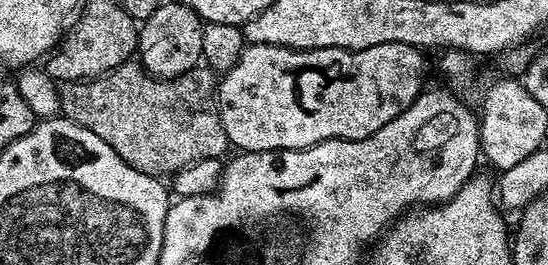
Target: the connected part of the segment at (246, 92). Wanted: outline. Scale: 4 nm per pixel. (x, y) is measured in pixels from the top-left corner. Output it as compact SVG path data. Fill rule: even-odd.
M382 42L382 46L370 46L366 50L346 50L345 48L315 48L314 50L298 50L297 48L279 48L278 46L270 46L269 44L248 44L244 49L242 58L238 58L238 62L230 69L230 71L223 73L218 80L218 97L221 114L222 126L226 130L226 138L228 139L229 145L233 149L239 150L240 152L276 152L280 148L309 148L315 144L321 144L327 140L361 140L366 138L370 134L374 134L378 130L382 130L382 126L386 126L386 122L390 122L394 118L398 118L398 114L402 114L405 110L411 106L415 100L418 99L421 92L425 91L426 84L424 84L424 75L428 72L428 60L423 51L409 44L403 44L402 42Z

